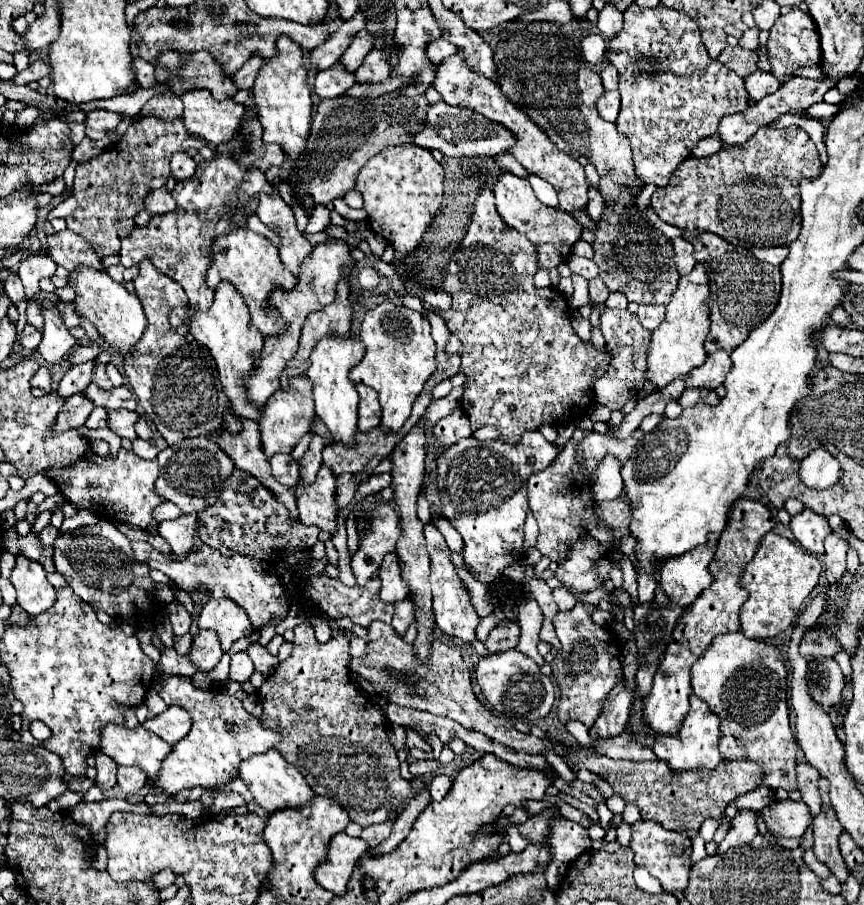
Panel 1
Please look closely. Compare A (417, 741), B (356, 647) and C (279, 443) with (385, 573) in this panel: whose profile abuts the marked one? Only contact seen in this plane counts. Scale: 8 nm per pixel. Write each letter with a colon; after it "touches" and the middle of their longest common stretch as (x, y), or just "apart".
A: apart
B: apart
C: apart

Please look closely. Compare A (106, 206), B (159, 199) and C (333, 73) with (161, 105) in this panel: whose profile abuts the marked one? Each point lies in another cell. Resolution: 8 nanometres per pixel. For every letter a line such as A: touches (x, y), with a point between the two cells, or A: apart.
A: touches (153, 116)
B: apart
C: apart

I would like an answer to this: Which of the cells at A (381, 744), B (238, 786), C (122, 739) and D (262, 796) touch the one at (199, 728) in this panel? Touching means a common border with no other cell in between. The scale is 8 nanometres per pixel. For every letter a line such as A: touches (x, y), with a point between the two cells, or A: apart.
A: touches (271, 729)
B: touches (223, 786)
C: touches (162, 765)
D: touches (255, 755)

